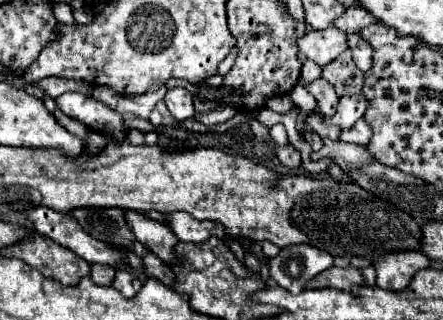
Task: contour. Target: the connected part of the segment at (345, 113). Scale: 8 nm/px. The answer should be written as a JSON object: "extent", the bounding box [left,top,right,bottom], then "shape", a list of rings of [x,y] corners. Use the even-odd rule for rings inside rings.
{"extent":[323,94,367,130],"shape":[[[361,94],[341,98],[337,112],[331,118],[323,116],[323,122],[337,124],[341,130],[345,130],[345,128],[351,128],[365,114],[365,108],[367,108],[367,100]]]}

